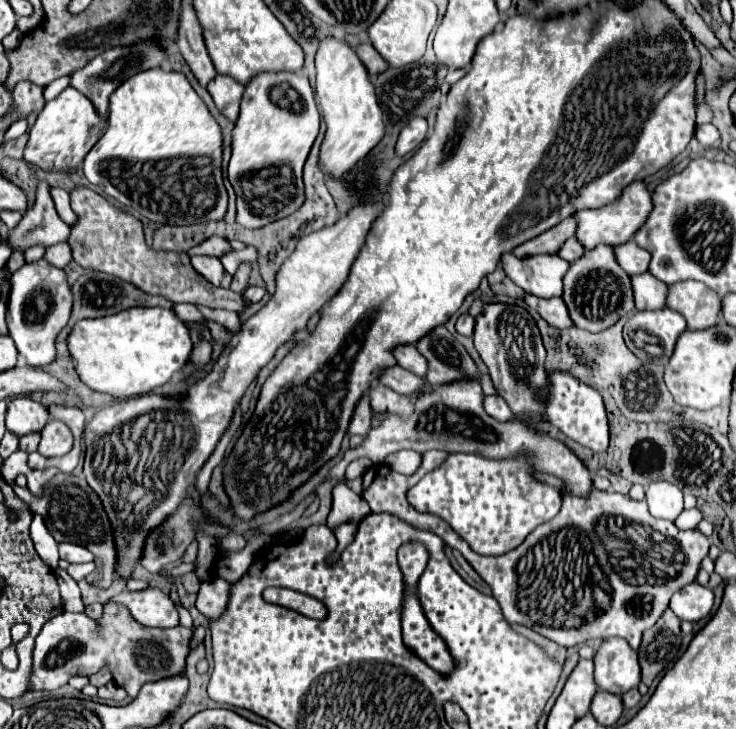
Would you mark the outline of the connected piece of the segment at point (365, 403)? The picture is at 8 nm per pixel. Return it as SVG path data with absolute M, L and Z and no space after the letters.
M363 396L361 402L357 404L353 420L349 424L349 434L359 434L365 438L369 434L369 428L371 428L371 418L373 418L373 412L369 406L369 396Z

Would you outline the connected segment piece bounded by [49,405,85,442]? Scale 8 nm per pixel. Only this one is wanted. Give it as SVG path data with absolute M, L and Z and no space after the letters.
M51 405L49 411L54 419L63 420L75 434L75 442L81 442L85 430L85 414L78 407Z

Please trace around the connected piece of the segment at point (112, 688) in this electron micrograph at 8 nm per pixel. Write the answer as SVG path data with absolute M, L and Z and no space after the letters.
M111 682L111 684L105 684L99 688L99 698L106 704L116 705L125 700L127 694L115 682Z

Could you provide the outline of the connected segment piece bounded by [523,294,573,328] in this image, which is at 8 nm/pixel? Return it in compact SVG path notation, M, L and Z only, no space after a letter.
M525 294L523 296L523 302L529 306L529 308L535 308L539 312L539 316L555 326L555 328L569 328L573 326L569 314L567 314L567 308L563 304L561 298L537 298L537 296L531 296L531 294Z

